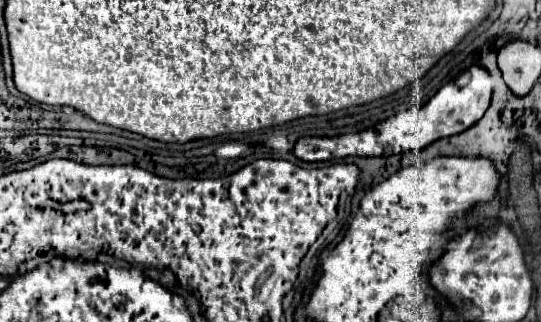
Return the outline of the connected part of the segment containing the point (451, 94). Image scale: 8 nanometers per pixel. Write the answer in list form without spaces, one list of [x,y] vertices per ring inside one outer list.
[[[471,66],[469,84],[457,86],[455,82],[449,82],[421,108],[399,112],[379,122],[375,128],[367,128],[355,134],[343,134],[343,136],[333,136],[333,138],[329,136],[299,138],[293,152],[299,160],[307,160],[307,162],[345,158],[345,156],[391,156],[391,154],[401,154],[401,152],[417,152],[439,138],[455,136],[471,128],[475,122],[479,122],[485,110],[489,108],[491,90],[493,90],[493,76],[481,66]]]

